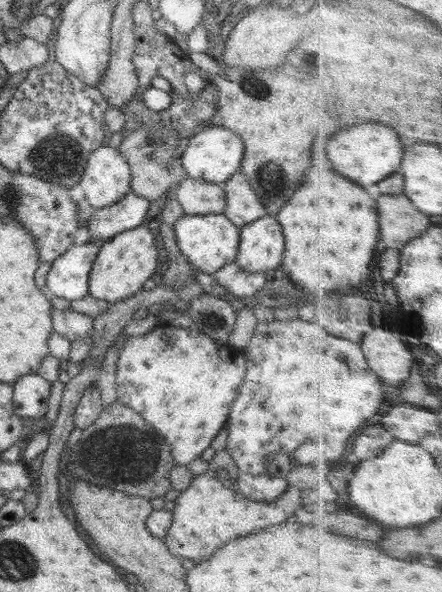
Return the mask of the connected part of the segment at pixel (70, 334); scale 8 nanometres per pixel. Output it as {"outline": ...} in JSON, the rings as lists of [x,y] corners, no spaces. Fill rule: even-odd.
{"outline":[[[71,308],[54,309],[51,313],[53,331],[60,334],[70,343],[82,339],[91,332],[94,326],[94,319],[86,314],[81,314]]]}

